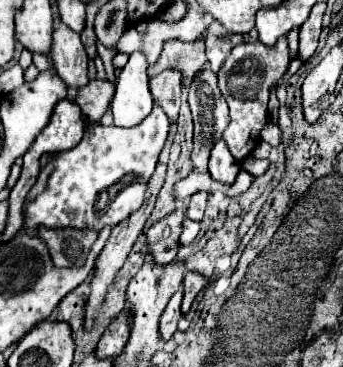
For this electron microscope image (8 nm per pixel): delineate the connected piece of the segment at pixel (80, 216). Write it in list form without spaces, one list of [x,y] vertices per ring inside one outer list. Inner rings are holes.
[[[154,103],[152,113],[144,119],[144,123],[132,127],[132,129],[122,129],[116,125],[92,125],[92,129],[88,131],[88,135],[82,137],[80,145],[76,145],[70,151],[64,153],[56,153],[56,167],[48,179],[46,191],[40,193],[36,197],[36,201],[26,203],[26,211],[28,211],[28,219],[24,221],[24,229],[32,235],[36,235],[36,229],[40,225],[46,227],[92,227],[96,231],[100,231],[104,225],[118,225],[122,219],[126,219],[126,215],[130,215],[132,211],[136,211],[142,201],[144,201],[144,189],[146,183],[150,179],[150,175],[154,173],[158,155],[162,151],[162,145],[166,141],[168,135],[168,117],[160,111],[160,105]],[[100,199],[106,199],[106,205],[100,207]]]

